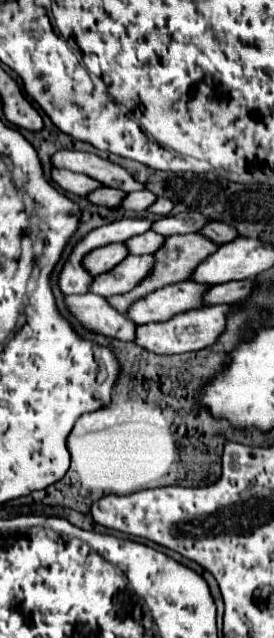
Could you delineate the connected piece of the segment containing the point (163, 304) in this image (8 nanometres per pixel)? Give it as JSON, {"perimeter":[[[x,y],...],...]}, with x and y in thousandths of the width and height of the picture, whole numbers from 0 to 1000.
{"perimeter":[[[653,440],[646,447],[609,447],[602,453],[544,459],[529,469],[493,472],[456,494],[500,506],[558,506],[558,503],[617,503],[631,494],[734,481],[734,459],[755,447],[726,447],[704,440]]]}

